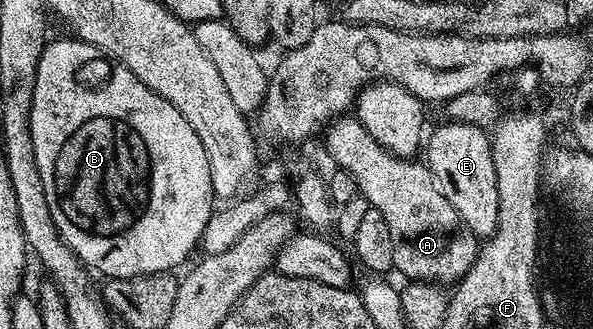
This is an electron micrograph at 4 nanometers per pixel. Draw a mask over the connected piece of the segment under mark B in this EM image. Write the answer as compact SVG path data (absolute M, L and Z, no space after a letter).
M69 39L70 41L51 40L46 50L40 55L36 67L36 83L30 108L30 134L32 135L32 151L36 159L36 167L40 171L40 183L44 187L44 195L48 199L48 211L65 239L66 246L75 253L82 264L95 274L103 273L103 278L135 277L149 273L169 273L177 270L177 265L189 255L193 249L199 248L202 232L208 223L210 214L216 208L216 198L212 187L212 171L208 167L208 155L204 151L204 143L200 143L200 135L192 131L192 123L168 103L156 91L152 91L128 67L106 56L86 41Z

